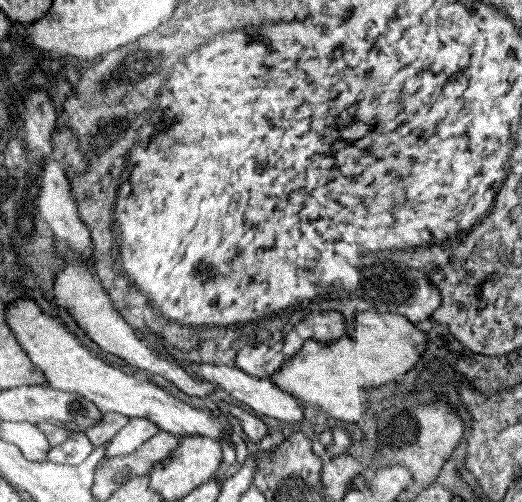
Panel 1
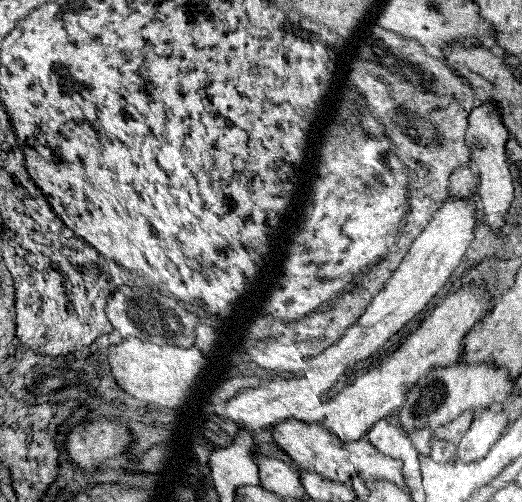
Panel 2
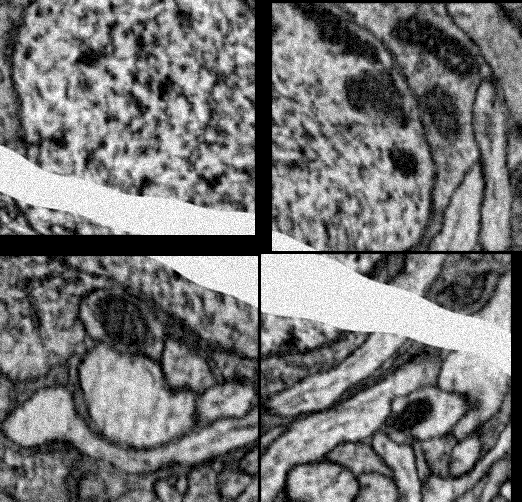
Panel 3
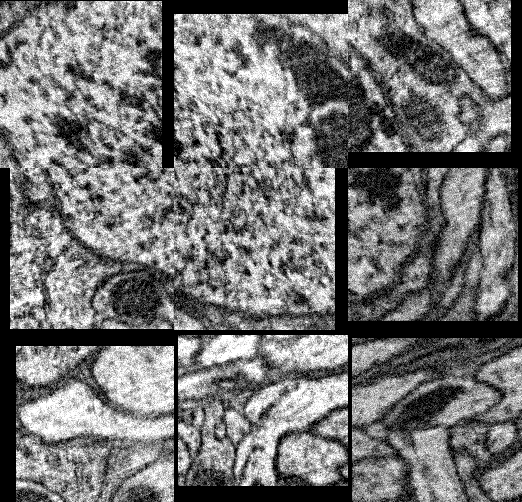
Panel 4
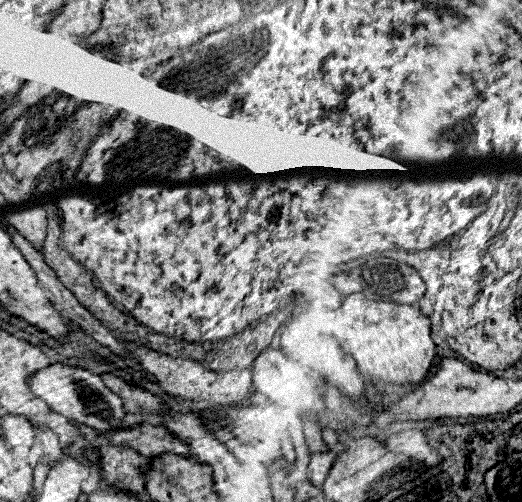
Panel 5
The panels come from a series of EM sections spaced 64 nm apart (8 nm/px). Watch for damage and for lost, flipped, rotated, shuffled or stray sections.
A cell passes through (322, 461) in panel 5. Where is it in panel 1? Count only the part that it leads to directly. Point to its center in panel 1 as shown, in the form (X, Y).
(342, 442)

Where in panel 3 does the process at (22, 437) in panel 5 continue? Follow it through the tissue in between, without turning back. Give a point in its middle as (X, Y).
(464, 455)

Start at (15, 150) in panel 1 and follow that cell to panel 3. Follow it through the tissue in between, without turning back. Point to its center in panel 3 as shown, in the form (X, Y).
(516, 150)

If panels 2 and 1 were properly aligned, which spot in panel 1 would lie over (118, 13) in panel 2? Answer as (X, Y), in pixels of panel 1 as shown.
(422, 9)

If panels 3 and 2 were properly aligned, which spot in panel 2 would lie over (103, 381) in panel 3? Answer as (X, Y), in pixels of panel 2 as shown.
(129, 362)

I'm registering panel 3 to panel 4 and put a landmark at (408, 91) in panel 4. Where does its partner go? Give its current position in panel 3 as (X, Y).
(437, 82)

